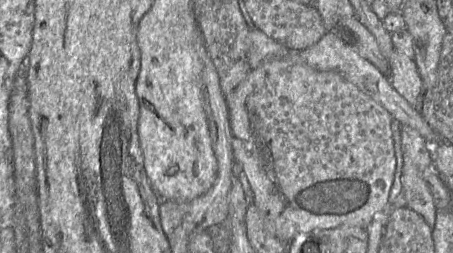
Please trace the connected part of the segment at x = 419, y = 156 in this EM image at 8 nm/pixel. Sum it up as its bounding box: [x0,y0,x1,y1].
[401,125,437,228]

